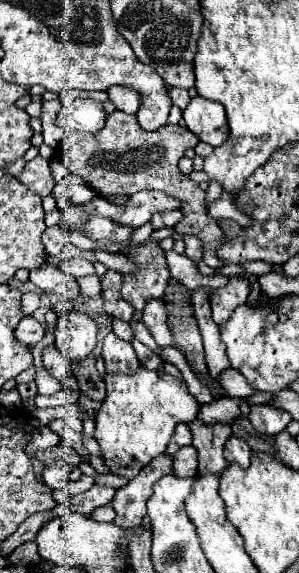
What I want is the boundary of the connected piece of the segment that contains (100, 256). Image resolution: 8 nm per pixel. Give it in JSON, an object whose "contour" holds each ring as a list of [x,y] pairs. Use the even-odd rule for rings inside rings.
{"contour":[[[101,248],[93,250],[93,254],[95,254],[95,258],[97,258],[101,264],[105,264],[109,270],[115,270],[115,272],[121,272],[121,274],[131,274],[131,270],[135,268],[135,264],[133,264],[131,260],[127,260],[125,256],[121,256],[121,254],[111,254],[111,252],[101,250]]]}

